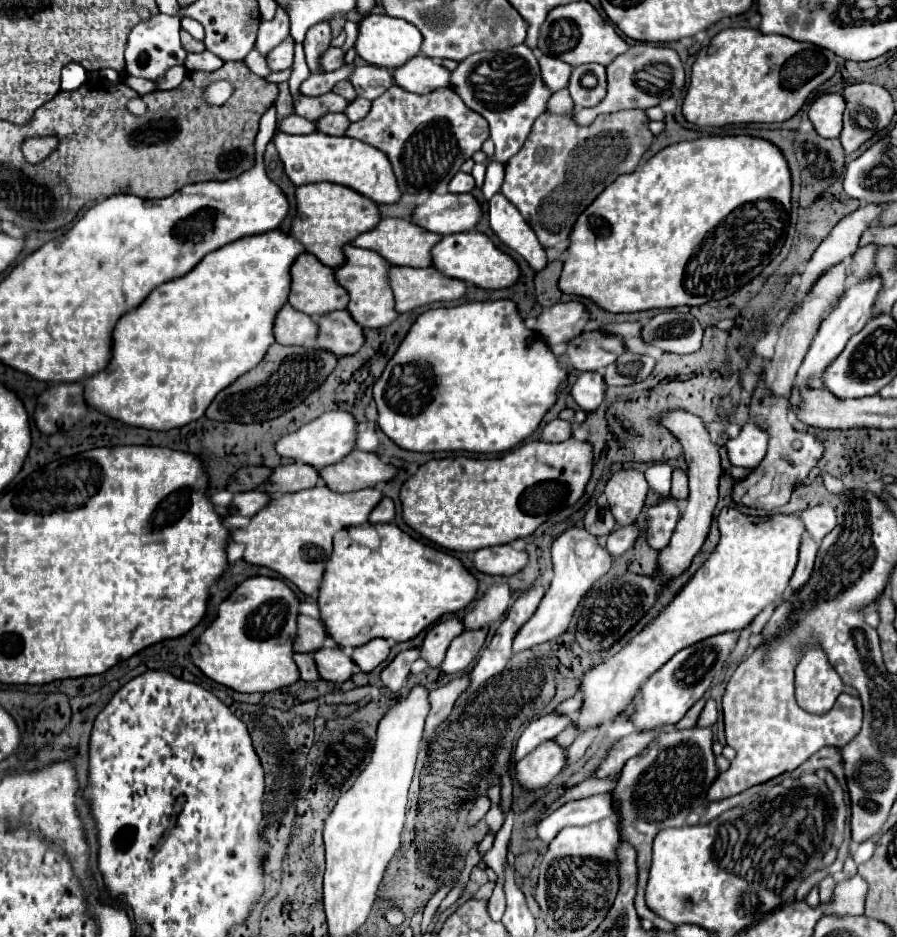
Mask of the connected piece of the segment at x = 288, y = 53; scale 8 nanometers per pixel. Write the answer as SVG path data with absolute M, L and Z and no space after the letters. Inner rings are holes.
M288 35L286 41L282 41L280 45L276 45L268 53L266 61L268 61L270 71L284 71L284 69L292 67L292 57L294 57L294 39Z

